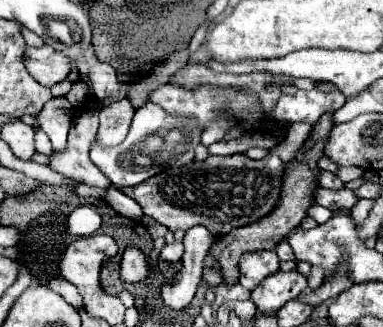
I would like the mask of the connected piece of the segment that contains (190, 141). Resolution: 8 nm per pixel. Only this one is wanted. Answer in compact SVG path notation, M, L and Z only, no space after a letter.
M146 103L140 109L136 109L132 127L124 143L116 147L92 147L92 163L96 163L96 167L110 179L112 185L134 187L168 167L182 167L190 163L194 159L194 149L200 143L202 135L202 131L196 129L196 125L198 123L194 117L170 115L154 103Z

